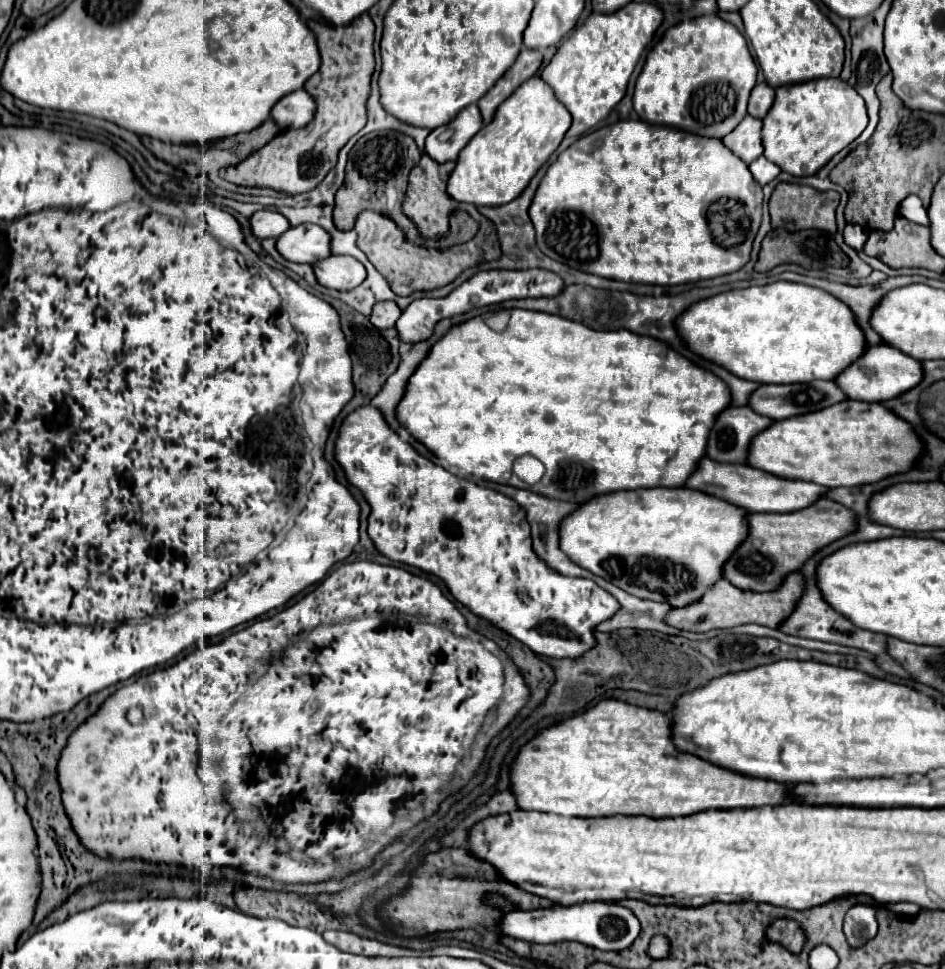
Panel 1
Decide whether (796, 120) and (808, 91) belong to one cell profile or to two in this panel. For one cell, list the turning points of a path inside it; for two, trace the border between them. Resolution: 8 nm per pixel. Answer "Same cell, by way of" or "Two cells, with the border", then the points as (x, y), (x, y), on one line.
Same cell, by way of (808, 103)

